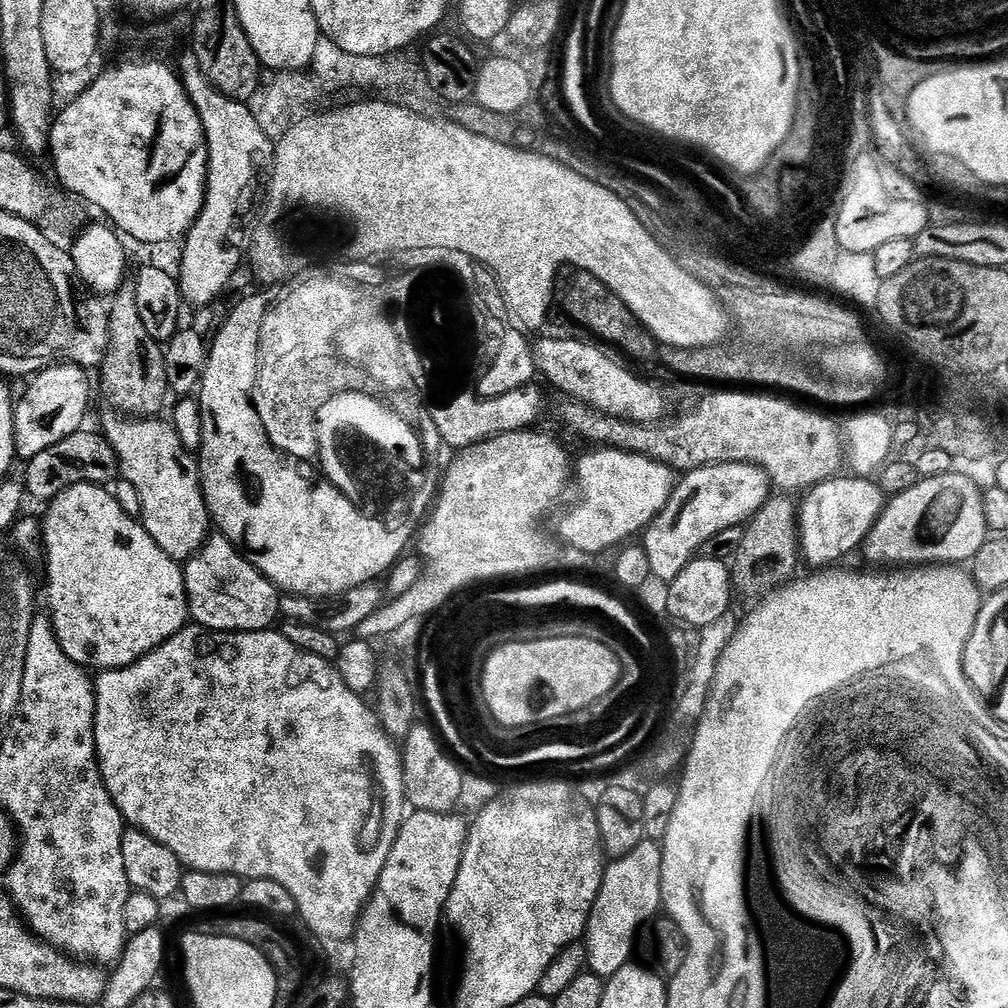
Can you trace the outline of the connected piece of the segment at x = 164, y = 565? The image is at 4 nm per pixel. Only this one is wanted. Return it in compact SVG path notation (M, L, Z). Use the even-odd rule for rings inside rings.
M79 484L70 486L62 494L58 494L56 499L47 505L48 513L42 516L43 527L43 547L42 556L48 559L48 608L52 629L56 631L58 642L62 650L75 664L83 666L85 669L107 670L109 668L125 668L134 662L138 662L146 654L150 654L158 646L162 646L174 634L178 634L189 623L188 615L188 595L184 585L184 569L177 561L170 559L150 538L150 534L144 529L143 523L134 518L116 501L115 495L107 487L99 484Z

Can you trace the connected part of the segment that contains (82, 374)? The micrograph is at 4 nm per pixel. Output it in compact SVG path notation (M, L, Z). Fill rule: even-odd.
M63 363L54 364L52 367L45 368L43 372L35 373L35 375L31 377L30 383L32 383L32 385L25 390L24 397L22 397L21 400L19 397L14 404L14 426L16 427L14 430L14 438L16 439L16 454L21 461L27 462L38 458L38 454L42 454L42 450L50 450L50 446L58 446L58 442L62 442L62 438L70 438L70 434L81 431L81 429L85 427L84 419L88 416L88 403L92 400L92 384L88 381L88 376L89 373L76 364Z

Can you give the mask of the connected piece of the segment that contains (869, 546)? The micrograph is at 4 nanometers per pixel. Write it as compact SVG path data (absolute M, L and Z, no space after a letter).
M948 472L945 476L935 476L929 480L921 479L913 489L906 490L897 496L891 497L887 501L884 511L881 513L879 520L870 530L869 536L865 538L862 545L862 553L872 564L877 564L880 570L908 570L913 566L960 566L965 562L970 562L982 550L982 546L987 544L990 539L990 525L987 522L987 514L985 512L985 493L980 485L971 481L970 478L960 477L954 472Z

